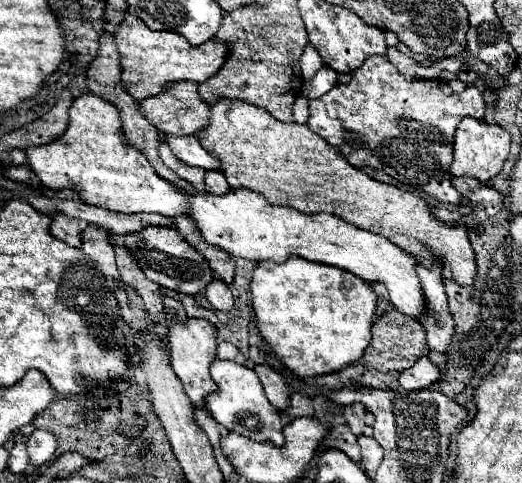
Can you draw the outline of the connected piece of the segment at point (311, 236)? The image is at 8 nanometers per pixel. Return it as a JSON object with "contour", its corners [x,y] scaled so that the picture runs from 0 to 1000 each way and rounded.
{"contour":[[[167,193],[140,209],[132,242],[132,267],[113,288],[98,292],[98,300],[52,308],[56,342],[79,371],[82,387],[102,395],[136,391],[167,424],[220,441],[305,441],[320,449],[358,441],[374,453],[400,503],[420,507],[446,532],[542,545],[554,528],[573,528],[588,540],[638,549],[707,586],[734,586],[761,644],[791,660],[818,652],[807,582],[795,561],[799,536],[738,491],[688,474],[638,441],[588,445],[561,429],[519,424],[504,404],[477,391],[450,391],[427,408],[404,400],[358,404],[308,371],[274,317],[243,300],[220,217]]]}

